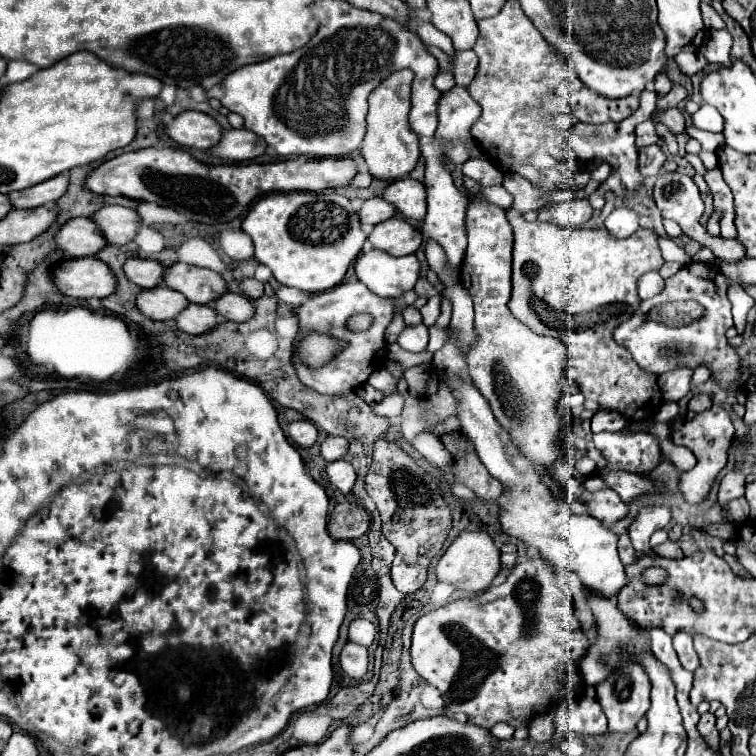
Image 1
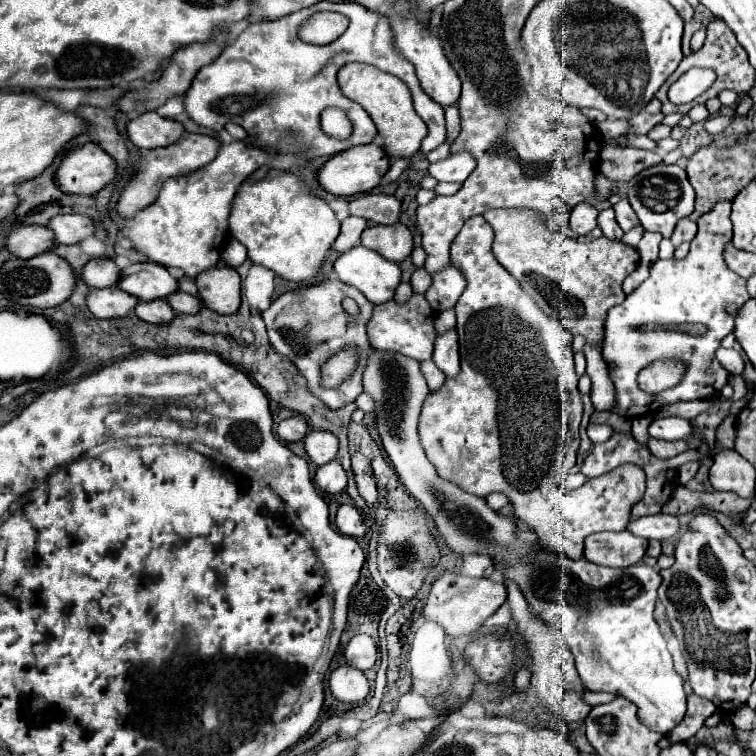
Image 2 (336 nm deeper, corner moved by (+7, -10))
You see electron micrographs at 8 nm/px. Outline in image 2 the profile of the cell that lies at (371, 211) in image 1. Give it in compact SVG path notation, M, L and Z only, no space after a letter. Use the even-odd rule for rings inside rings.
M348 217L342 221L342 229L340 229L340 235L338 239L334 241L332 249L344 253L356 245L360 245L360 235L362 231L368 227L368 221L362 219L362 217Z

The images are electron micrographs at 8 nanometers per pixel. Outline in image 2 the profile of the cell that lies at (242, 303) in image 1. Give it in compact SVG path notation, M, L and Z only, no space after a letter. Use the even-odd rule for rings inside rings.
M182 291L172 293L166 301L168 301L170 307L172 307L176 313L180 313L180 315L196 315L196 311L202 309L202 303L200 303L198 297L188 295L188 293L182 293Z

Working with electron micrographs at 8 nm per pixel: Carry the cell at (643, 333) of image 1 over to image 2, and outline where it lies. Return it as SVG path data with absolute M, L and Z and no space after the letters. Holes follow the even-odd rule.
M720 201L712 211L704 213L698 219L698 235L690 243L690 253L684 259L666 259L656 261L650 267L650 277L638 285L630 295L626 295L624 303L612 307L608 311L604 323L604 343L602 357L612 365L610 379L616 385L618 407L616 413L624 417L640 417L646 413L654 413L660 407L678 403L678 401L694 401L708 399L714 391L714 383L722 377L722 389L728 385L730 373L716 361L714 351L720 347L720 341L734 329L736 311L750 299L746 291L746 281L728 269L722 259L724 245L732 239L732 221L730 221L730 205L732 201ZM660 323L660 325L682 325L682 323L702 323L708 331L700 337L692 337L686 333L674 331L644 331L644 325ZM656 359L682 359L688 365L686 377L680 385L658 393L648 395L638 387L636 375L640 369L650 365Z

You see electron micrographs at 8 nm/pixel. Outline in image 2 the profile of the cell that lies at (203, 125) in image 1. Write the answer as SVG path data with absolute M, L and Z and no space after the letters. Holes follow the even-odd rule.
M150 111L132 119L126 127L126 133L136 147L156 149L156 147L168 147L176 143L180 137L184 137L186 129L182 123L164 119L158 113Z

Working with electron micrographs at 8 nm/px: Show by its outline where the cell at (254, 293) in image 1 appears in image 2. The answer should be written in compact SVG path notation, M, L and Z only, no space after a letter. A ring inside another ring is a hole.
M216 265L196 277L204 307L230 315L240 309L240 275L228 265Z

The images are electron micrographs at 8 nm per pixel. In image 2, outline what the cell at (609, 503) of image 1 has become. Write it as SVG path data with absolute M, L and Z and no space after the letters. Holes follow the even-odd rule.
M658 513L658 515L650 515L650 517L640 517L640 519L634 519L630 525L628 525L628 531L638 535L638 537L644 537L644 539L668 539L672 535L678 533L678 517L674 515L666 515L666 513Z

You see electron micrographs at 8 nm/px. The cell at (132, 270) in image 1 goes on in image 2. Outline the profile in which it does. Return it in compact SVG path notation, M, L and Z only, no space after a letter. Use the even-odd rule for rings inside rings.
M92 259L82 269L82 279L92 289L116 287L120 279L120 267L112 259Z

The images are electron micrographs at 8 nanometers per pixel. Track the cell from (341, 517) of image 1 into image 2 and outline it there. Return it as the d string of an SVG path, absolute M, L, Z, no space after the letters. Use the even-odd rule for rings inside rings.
M340 505L338 507L338 513L336 513L336 527L342 535L348 535L348 537L364 537L366 533L366 527L364 527L364 521L358 513L358 509L354 505Z

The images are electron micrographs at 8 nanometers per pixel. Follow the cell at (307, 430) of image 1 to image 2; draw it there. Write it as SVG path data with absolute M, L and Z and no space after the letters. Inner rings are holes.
M296 415L296 417L284 419L284 421L278 425L276 433L278 433L278 437L280 437L282 441L288 441L288 443L292 443L292 441L302 441L302 439L306 437L306 433L308 433L308 425L306 425L304 417Z

